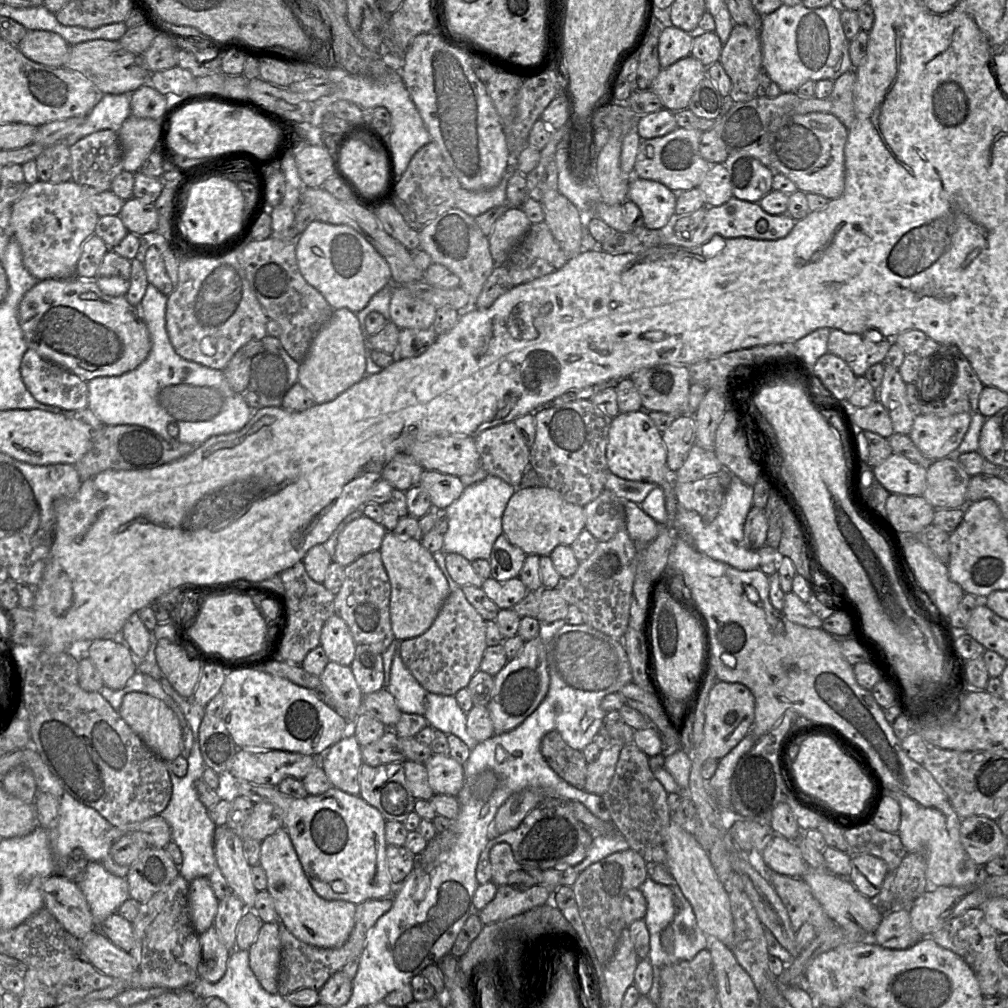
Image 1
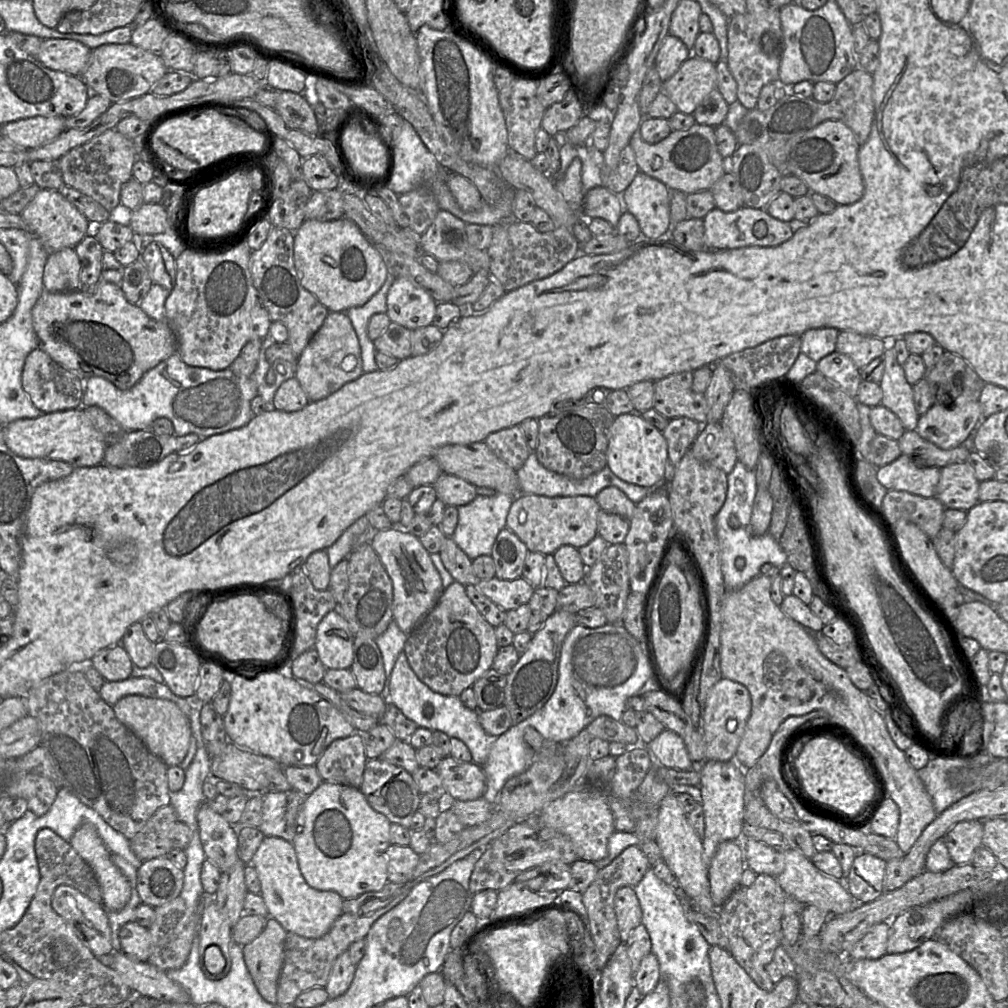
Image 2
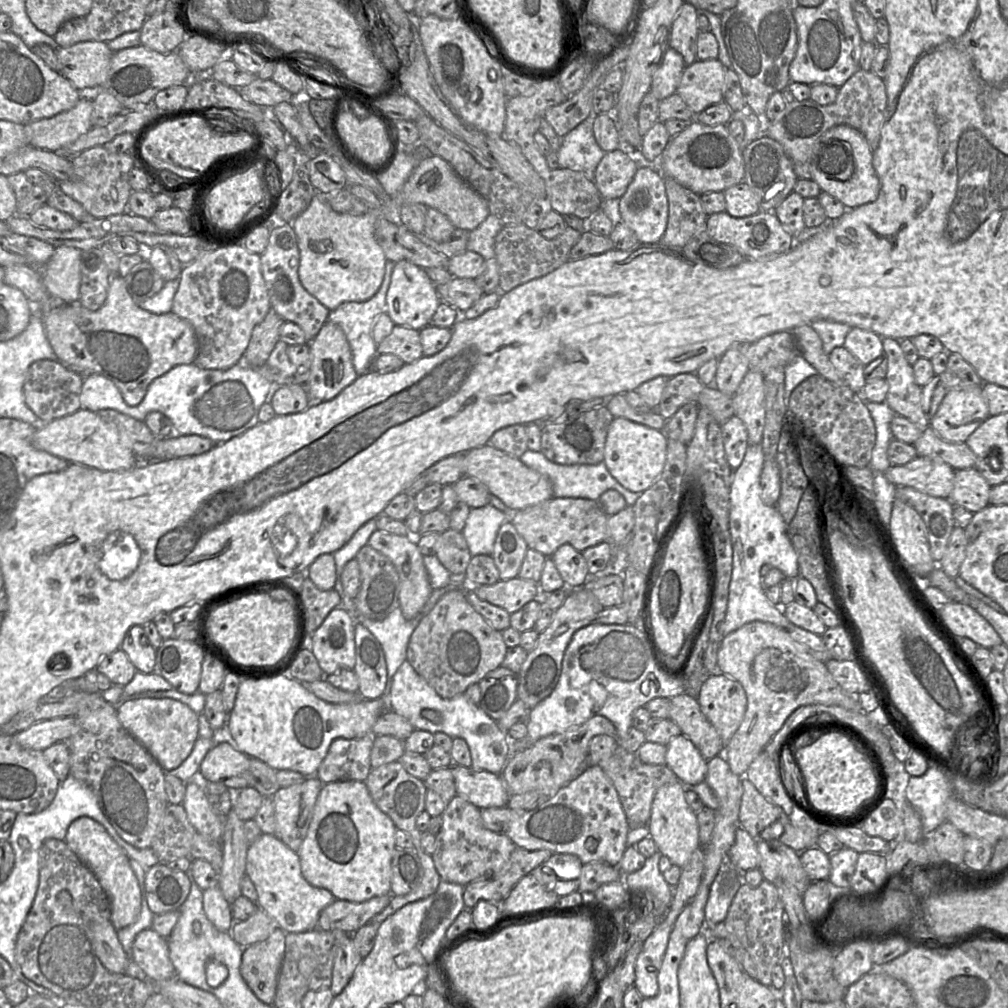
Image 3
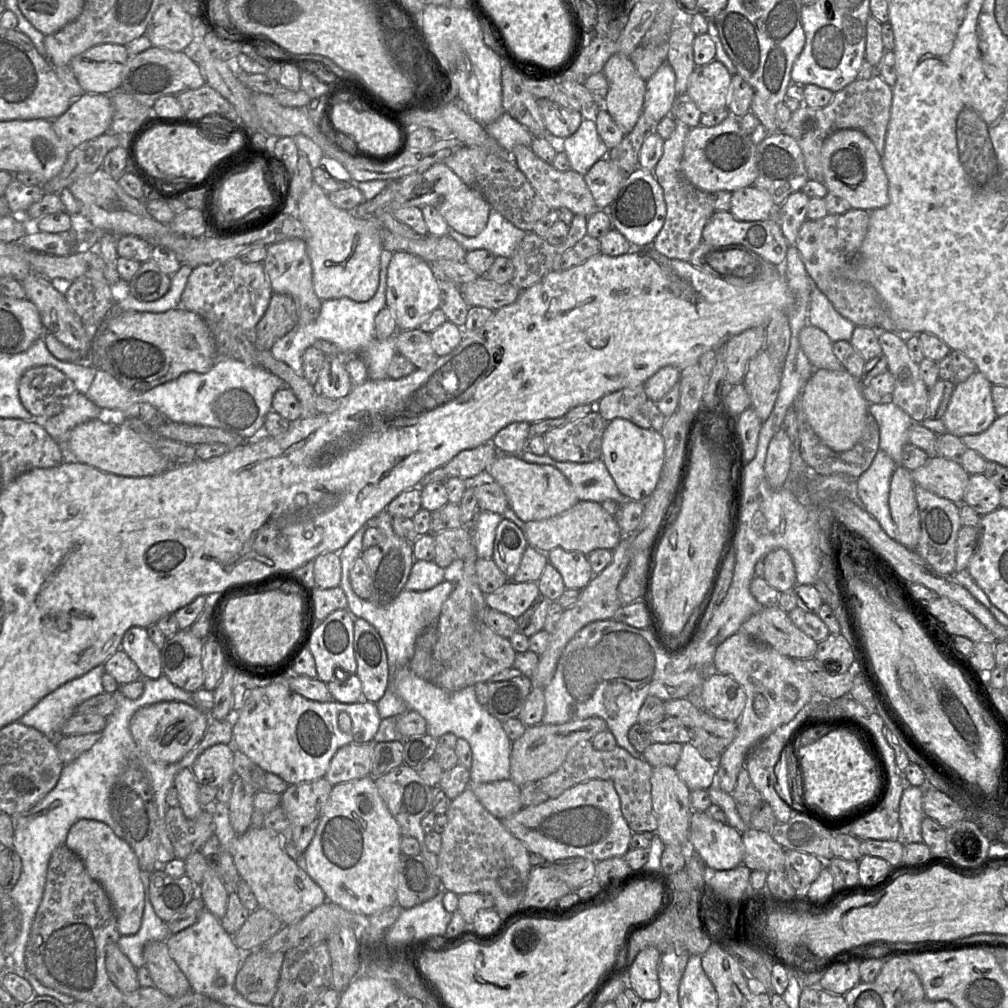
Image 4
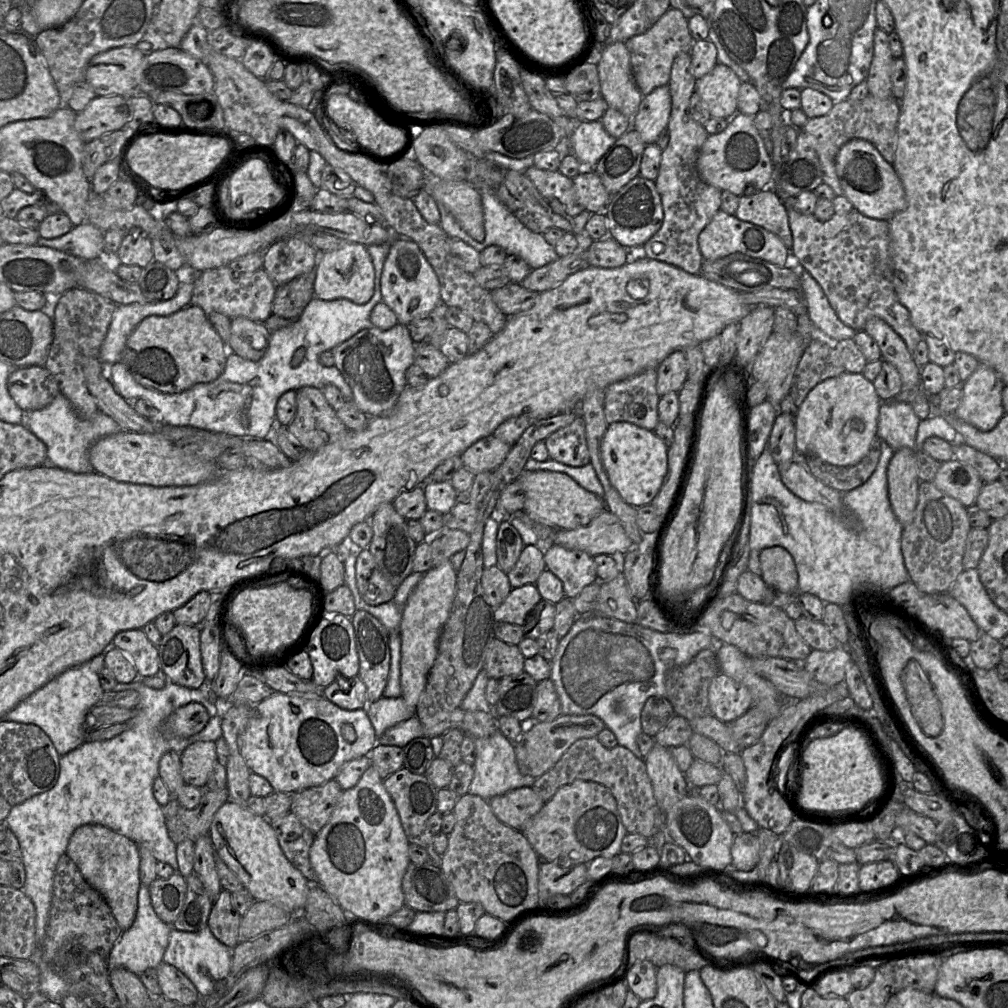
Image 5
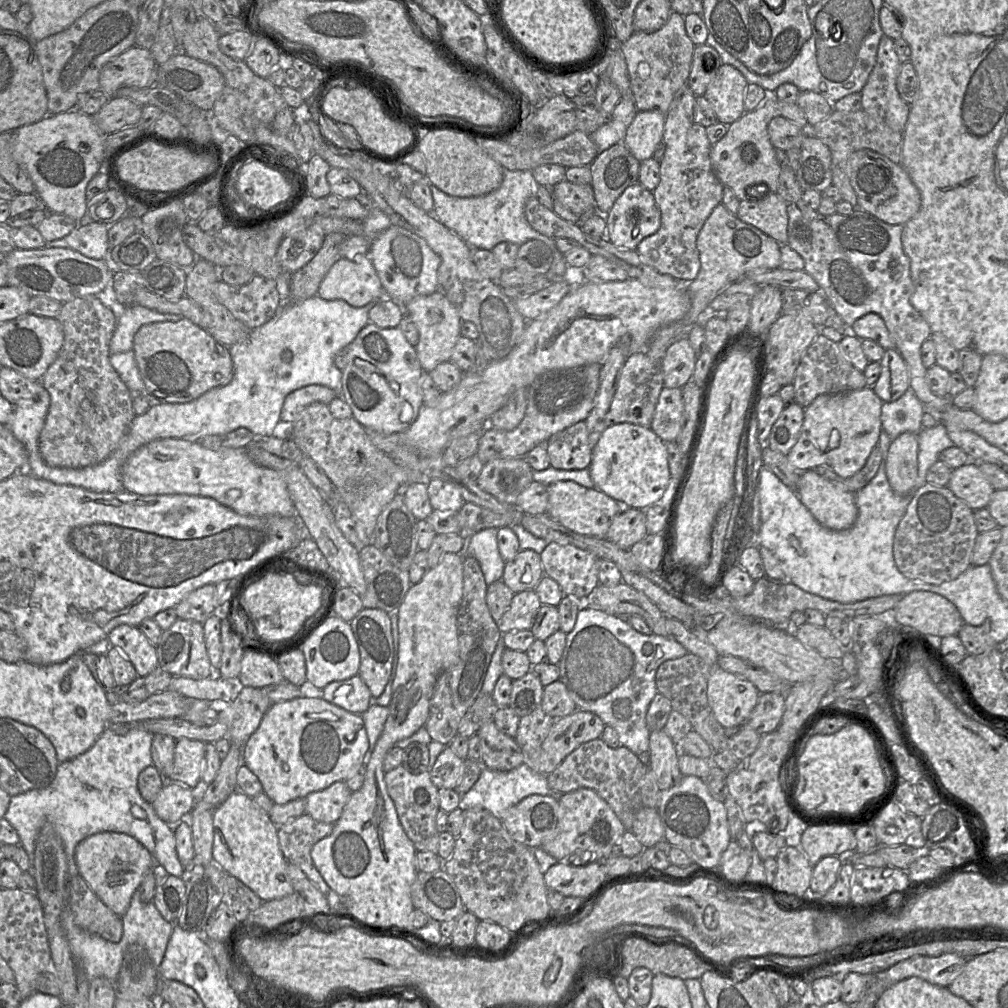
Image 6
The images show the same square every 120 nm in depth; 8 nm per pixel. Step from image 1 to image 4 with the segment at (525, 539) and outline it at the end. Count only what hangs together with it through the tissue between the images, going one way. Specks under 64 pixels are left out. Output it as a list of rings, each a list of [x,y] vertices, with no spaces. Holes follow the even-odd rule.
[[[581,500],[558,516],[526,522],[523,533],[528,545],[546,554],[555,548],[580,551],[584,555],[600,548],[613,550],[623,536],[615,517],[610,515],[600,503]]]

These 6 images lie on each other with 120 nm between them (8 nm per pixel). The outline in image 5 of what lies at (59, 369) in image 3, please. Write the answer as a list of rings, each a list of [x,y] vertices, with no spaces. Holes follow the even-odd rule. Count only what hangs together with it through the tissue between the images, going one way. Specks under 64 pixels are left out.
[[[44,366],[14,370],[7,379],[7,390],[22,411],[41,410],[60,393],[56,379]]]

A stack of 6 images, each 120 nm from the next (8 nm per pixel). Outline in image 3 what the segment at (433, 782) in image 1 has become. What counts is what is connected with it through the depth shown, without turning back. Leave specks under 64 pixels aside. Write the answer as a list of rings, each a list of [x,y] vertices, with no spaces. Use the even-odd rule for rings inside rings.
[[[457,764],[450,768],[458,796],[480,809],[507,806],[511,795],[500,774],[475,771]]]

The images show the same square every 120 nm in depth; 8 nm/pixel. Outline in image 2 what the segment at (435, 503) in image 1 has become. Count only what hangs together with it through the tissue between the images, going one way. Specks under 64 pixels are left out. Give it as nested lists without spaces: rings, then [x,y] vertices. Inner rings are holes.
[[[442,473],[433,485],[436,496],[446,506],[464,506],[473,501],[477,494],[476,486],[457,476]]]

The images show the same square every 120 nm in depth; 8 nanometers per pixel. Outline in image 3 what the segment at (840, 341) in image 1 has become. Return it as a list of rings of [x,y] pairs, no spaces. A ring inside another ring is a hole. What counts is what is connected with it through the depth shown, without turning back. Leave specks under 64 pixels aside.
[[[852,327],[847,333],[843,345],[864,365],[884,353],[882,337],[873,331]]]

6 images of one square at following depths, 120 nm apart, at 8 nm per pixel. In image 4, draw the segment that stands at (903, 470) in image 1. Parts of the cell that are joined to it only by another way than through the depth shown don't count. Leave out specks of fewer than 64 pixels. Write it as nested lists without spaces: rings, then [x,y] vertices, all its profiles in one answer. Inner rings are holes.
[[[930,456],[923,466],[911,472],[911,476],[917,486],[963,504],[970,474],[958,463],[942,456]]]

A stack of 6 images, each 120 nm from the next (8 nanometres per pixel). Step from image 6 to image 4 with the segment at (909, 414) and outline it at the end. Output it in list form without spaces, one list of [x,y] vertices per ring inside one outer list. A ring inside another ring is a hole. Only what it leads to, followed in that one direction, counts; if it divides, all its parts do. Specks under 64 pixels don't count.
[[[894,403],[869,404],[869,413],[879,426],[879,449],[886,452],[898,465],[902,450],[909,442],[908,431],[914,420]]]

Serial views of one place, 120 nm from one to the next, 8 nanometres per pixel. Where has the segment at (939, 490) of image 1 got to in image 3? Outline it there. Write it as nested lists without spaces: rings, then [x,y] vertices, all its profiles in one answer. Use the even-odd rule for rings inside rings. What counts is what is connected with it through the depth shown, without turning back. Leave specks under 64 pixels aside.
[[[974,468],[955,470],[954,487],[949,500],[955,506],[961,506],[976,513],[989,505],[991,486]]]

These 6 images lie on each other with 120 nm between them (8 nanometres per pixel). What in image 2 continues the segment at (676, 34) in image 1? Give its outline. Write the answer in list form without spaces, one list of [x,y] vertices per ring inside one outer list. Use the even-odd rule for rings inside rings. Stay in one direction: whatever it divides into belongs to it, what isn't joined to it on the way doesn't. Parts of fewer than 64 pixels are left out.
[[[668,34],[663,40],[654,64],[661,81],[671,78],[690,55],[691,50],[679,38]]]

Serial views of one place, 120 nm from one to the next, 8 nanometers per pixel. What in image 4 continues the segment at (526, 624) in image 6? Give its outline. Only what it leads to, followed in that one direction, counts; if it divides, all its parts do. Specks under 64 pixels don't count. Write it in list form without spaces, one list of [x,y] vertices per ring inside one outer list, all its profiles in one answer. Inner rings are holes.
[[[510,580],[496,592],[485,594],[485,601],[489,608],[516,619],[539,597],[541,595],[536,582],[517,583]]]

